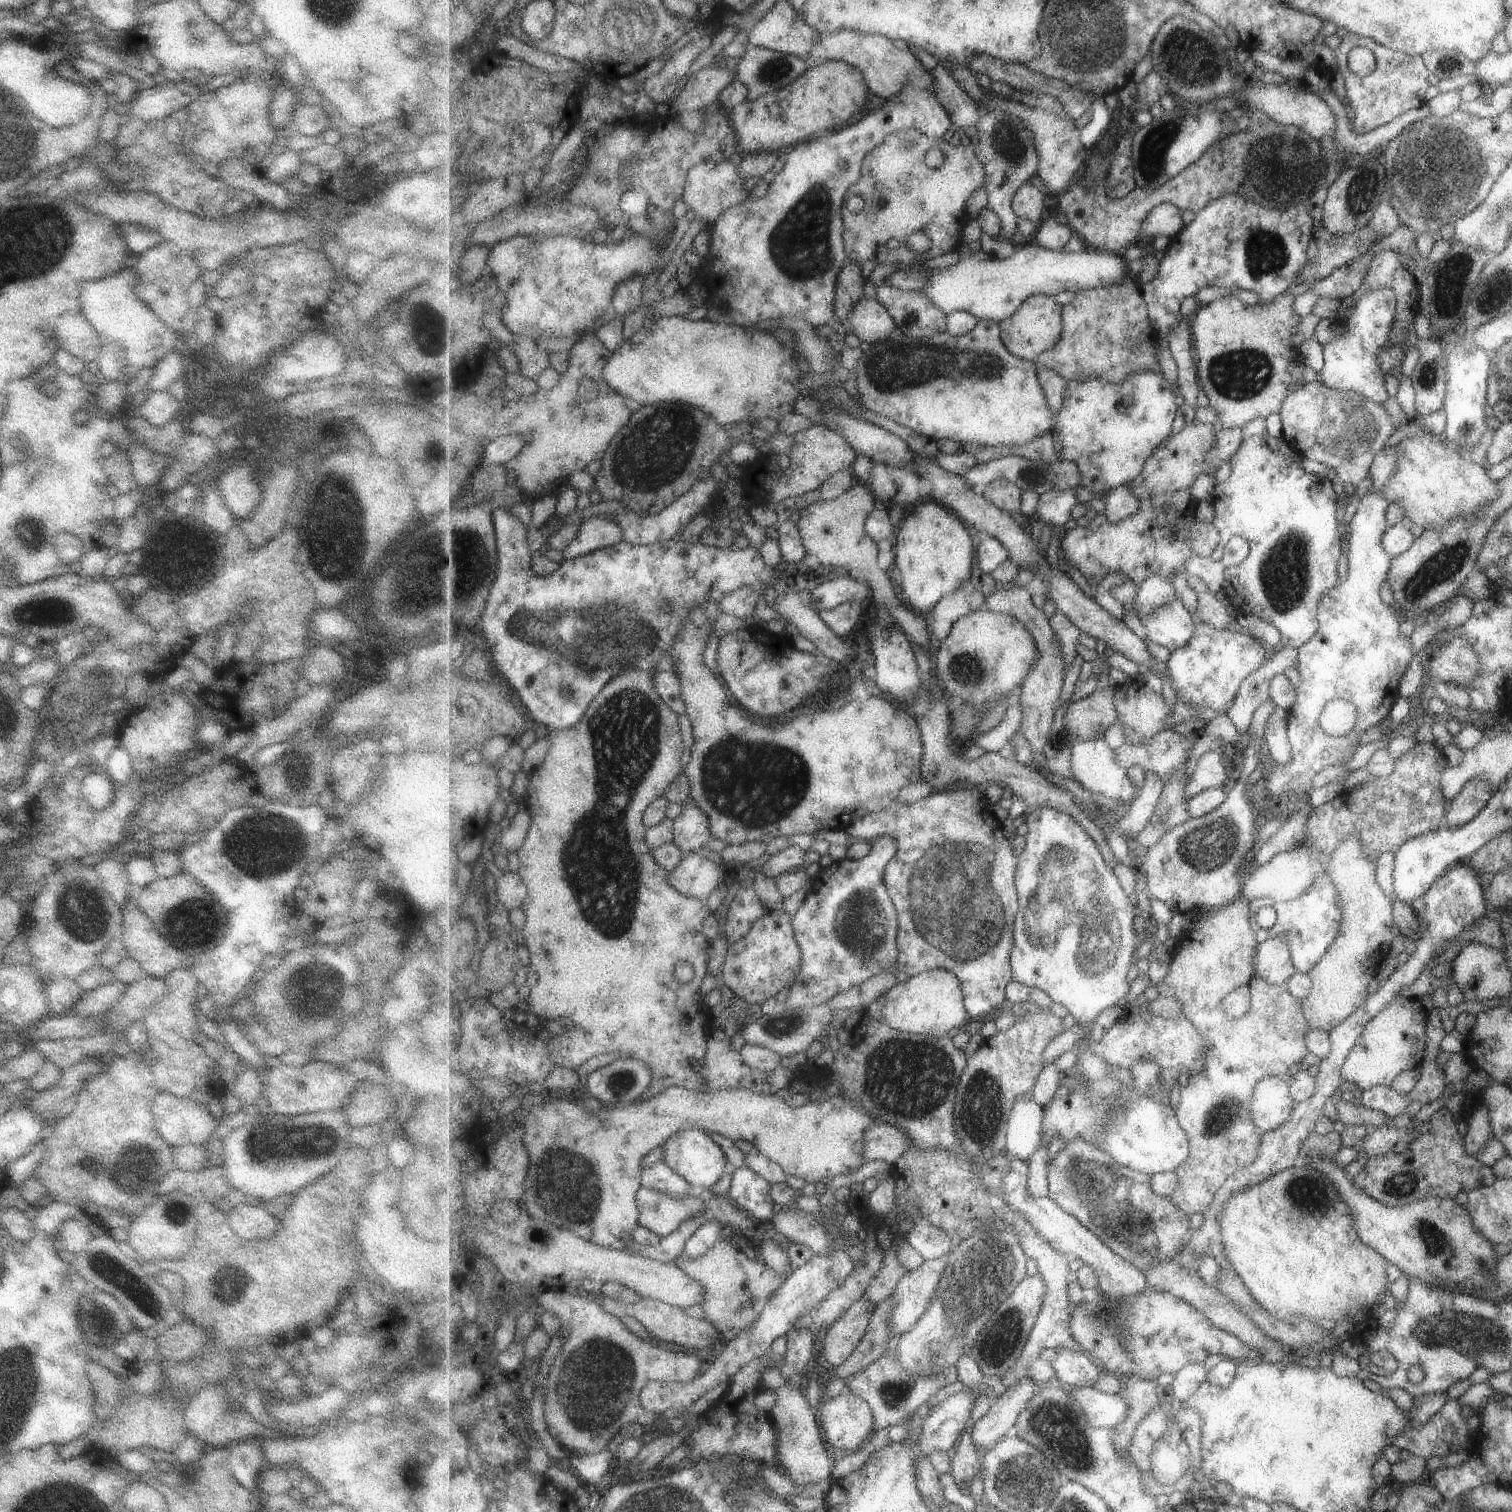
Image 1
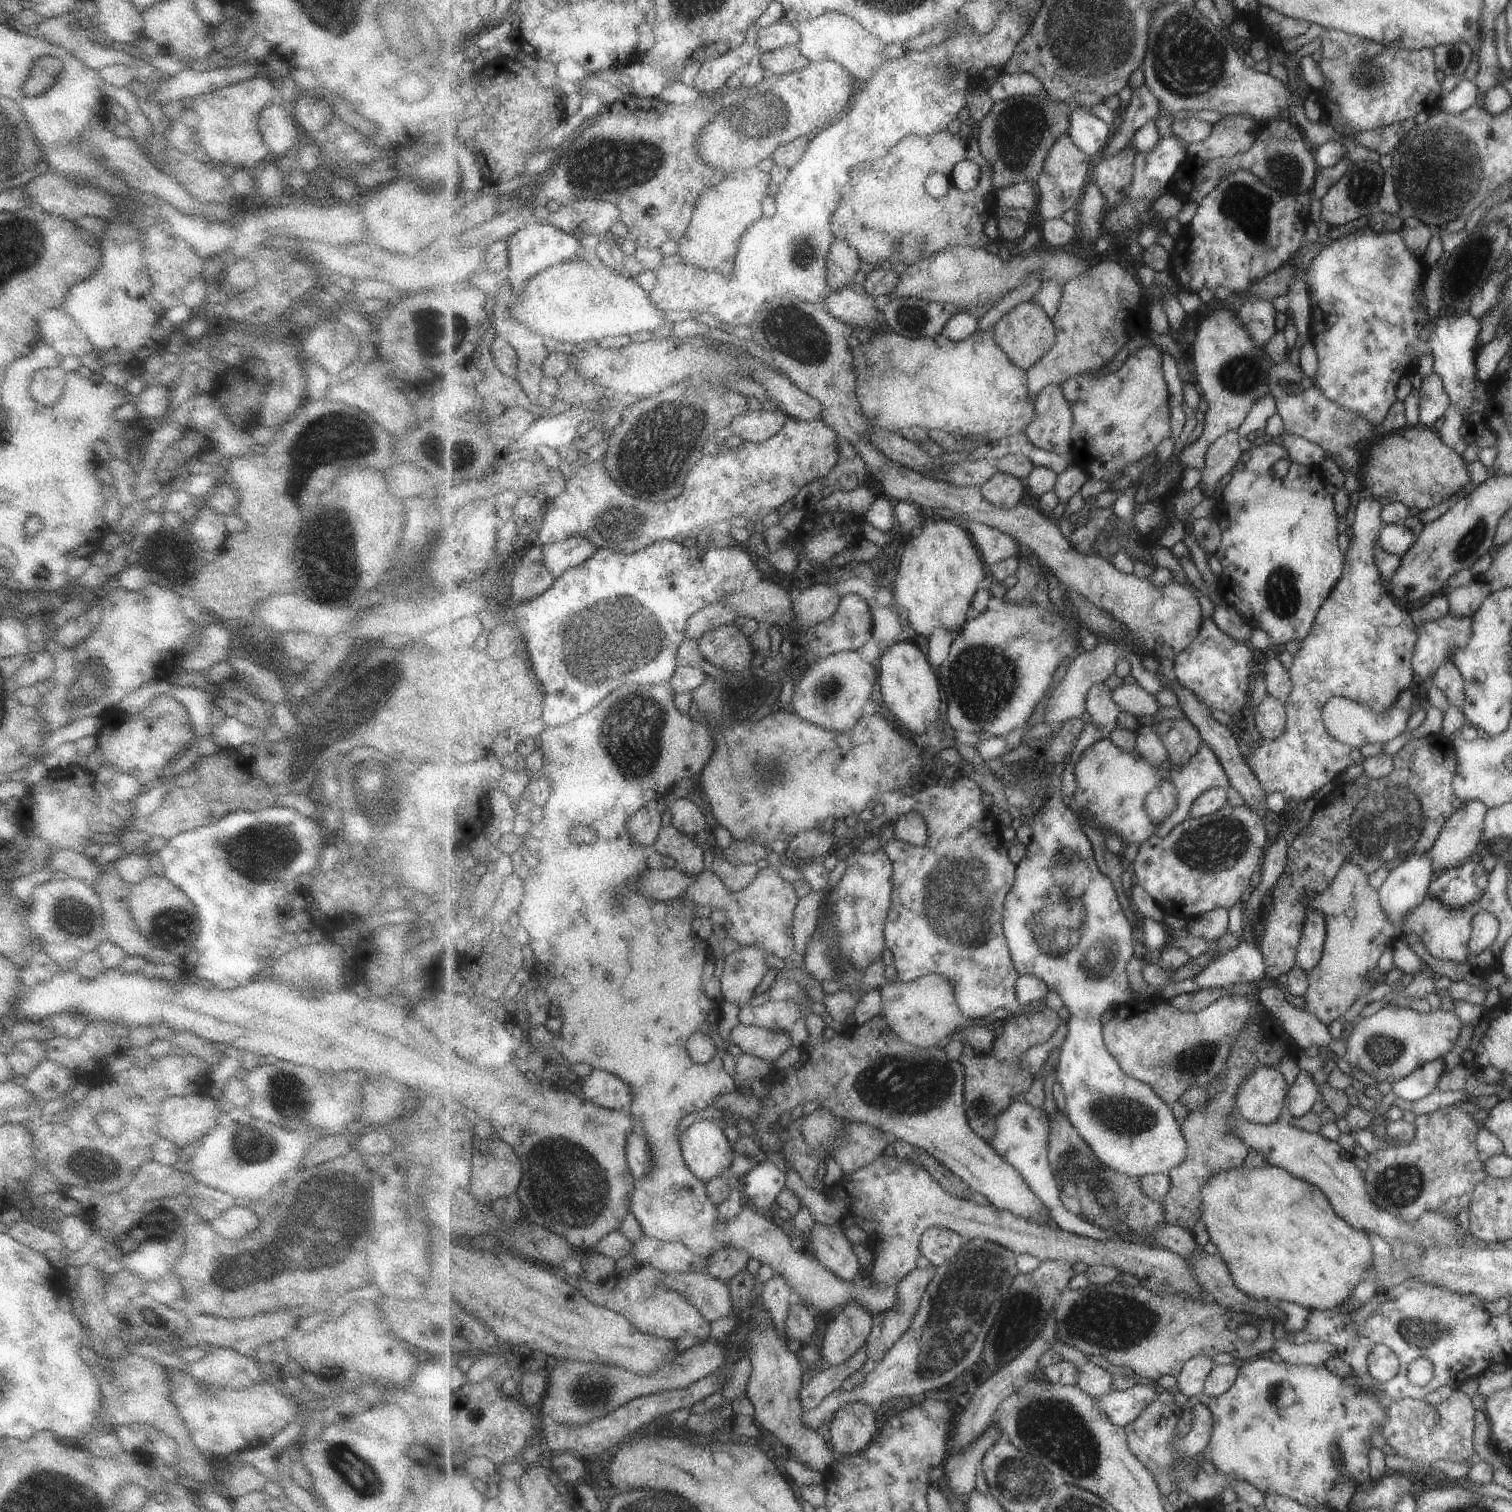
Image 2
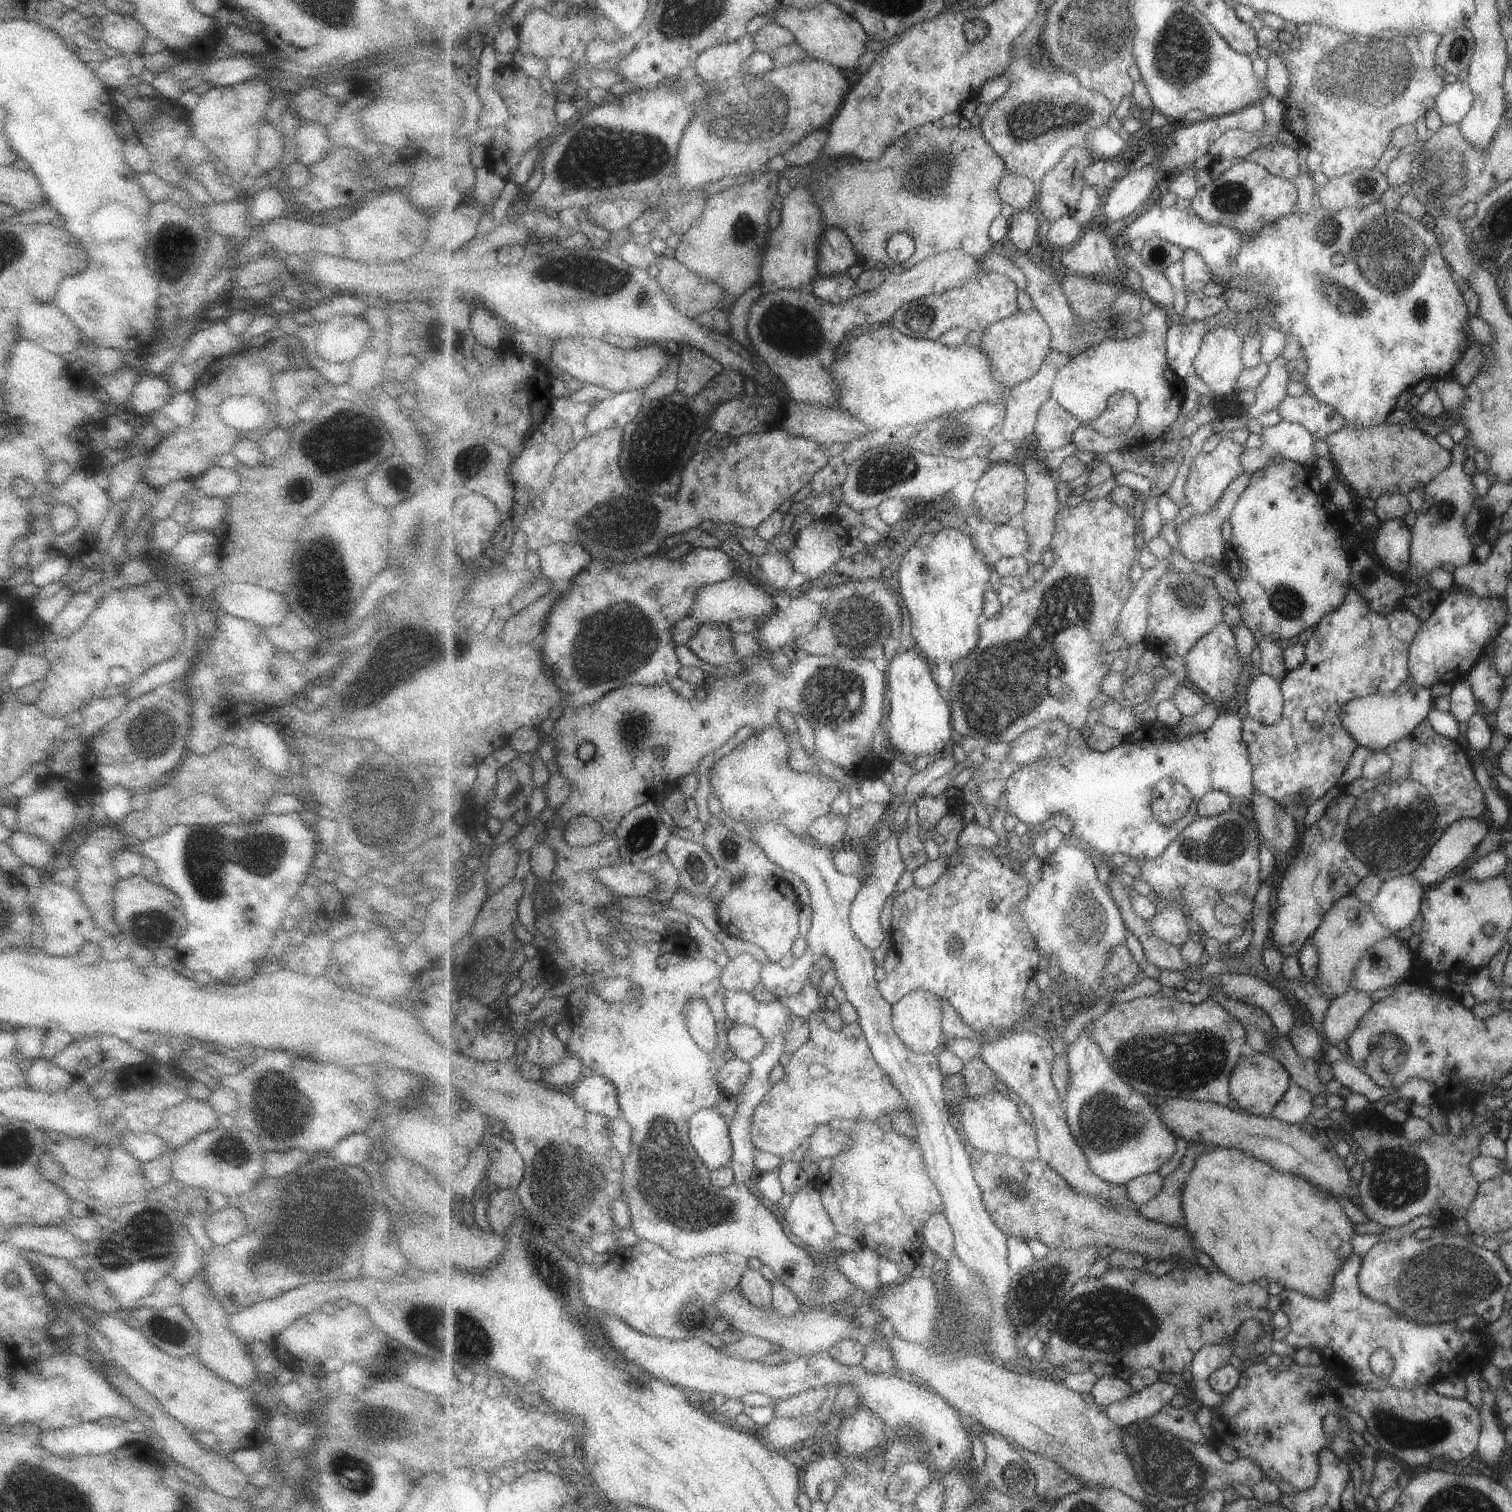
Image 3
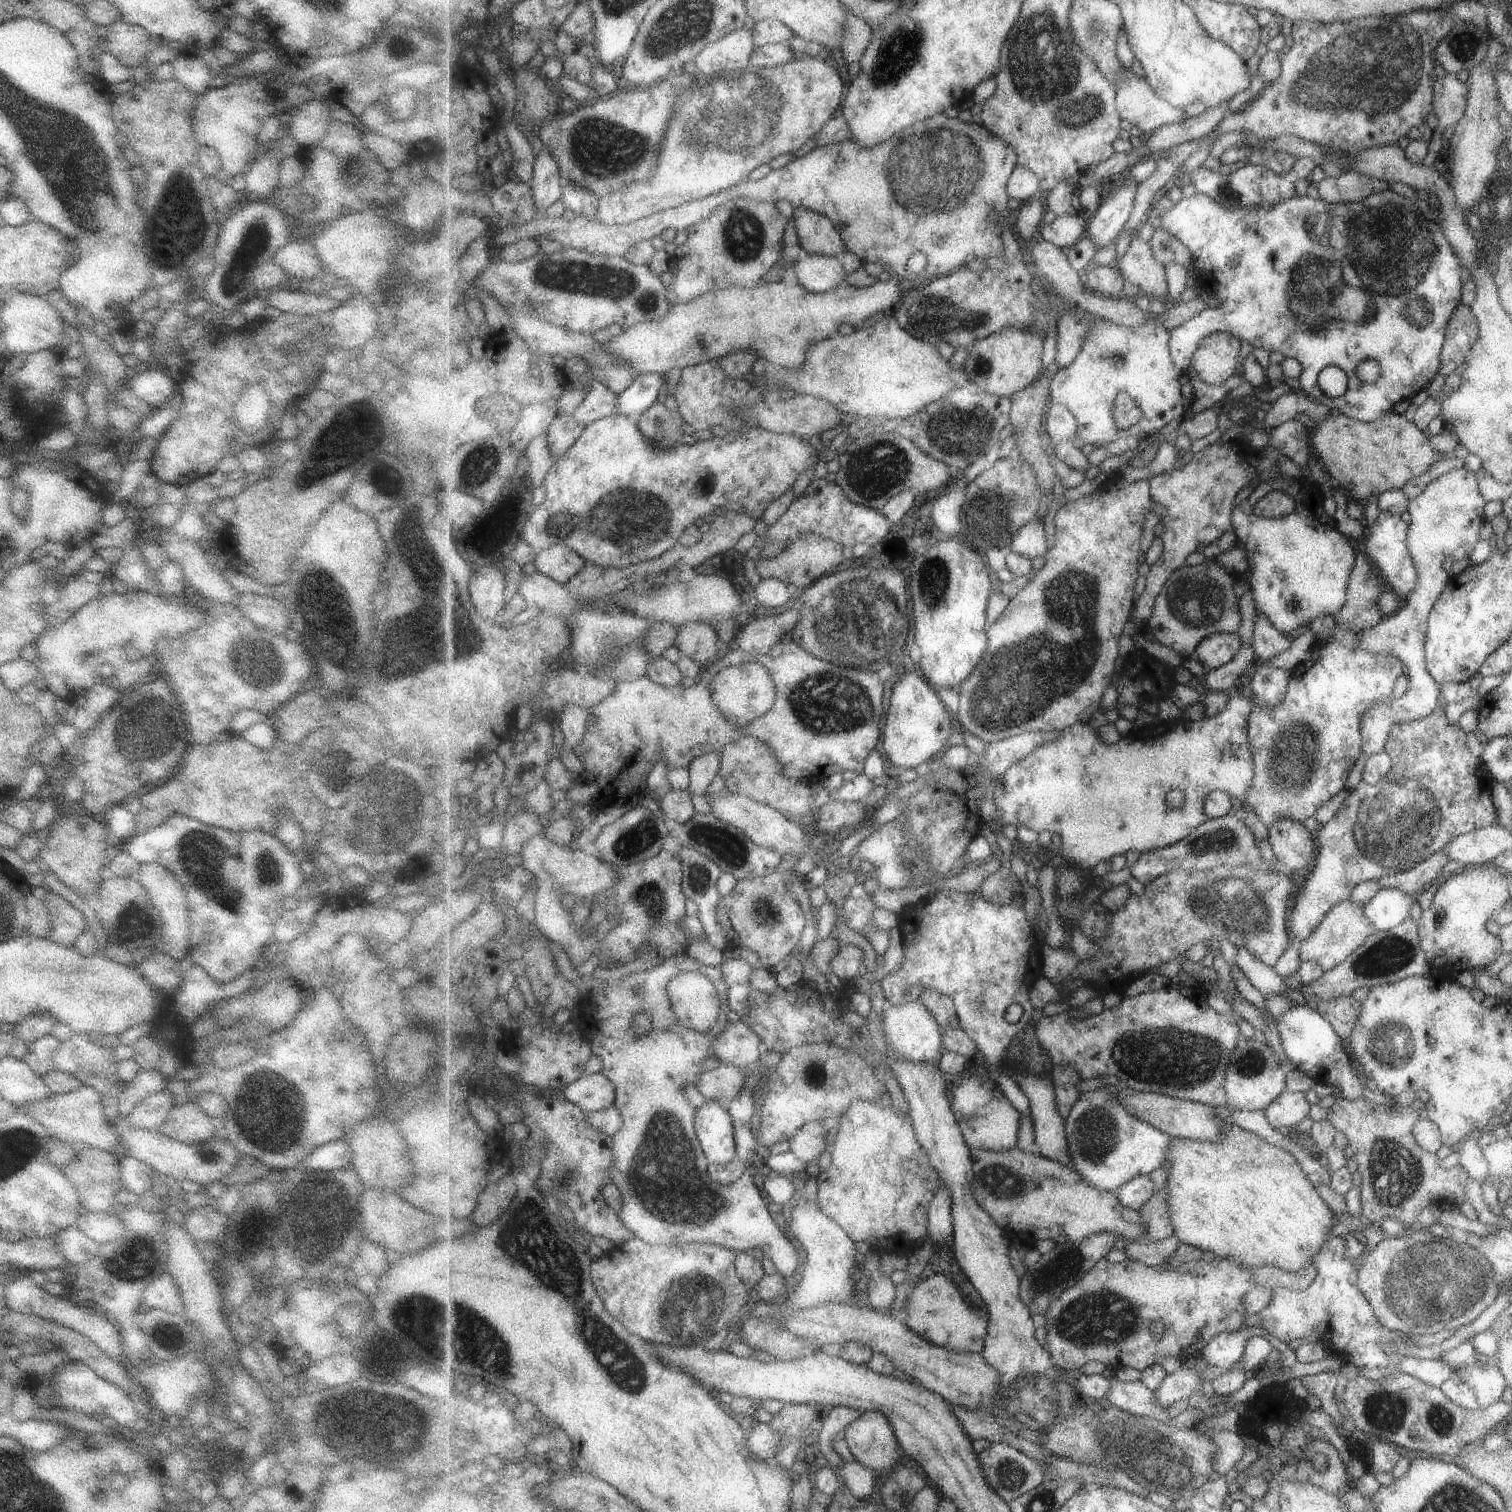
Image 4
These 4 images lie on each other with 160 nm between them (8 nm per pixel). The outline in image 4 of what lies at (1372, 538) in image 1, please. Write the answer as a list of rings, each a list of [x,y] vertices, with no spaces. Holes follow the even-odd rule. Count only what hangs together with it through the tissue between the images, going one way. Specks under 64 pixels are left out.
[[[1335,624],[1334,629],[1332,630],[1332,637],[1327,641],[1318,641],[1312,648],[1314,658],[1307,662],[1302,662],[1299,666],[1296,666],[1295,670],[1293,670],[1285,700],[1275,708],[1264,707],[1257,704],[1253,707],[1248,720],[1248,735],[1254,752],[1256,776],[1252,787],[1248,790],[1246,800],[1242,804],[1243,815],[1244,812],[1256,812],[1268,828],[1274,820],[1280,819],[1281,817],[1305,822],[1307,818],[1314,816],[1320,806],[1323,806],[1325,802],[1331,800],[1333,796],[1339,794],[1339,792],[1345,788],[1345,778],[1347,778],[1348,771],[1353,762],[1355,762],[1355,758],[1359,756],[1358,724],[1359,717],[1362,716],[1361,712],[1363,712],[1369,704],[1373,704],[1373,702],[1386,703],[1391,699],[1391,687],[1393,686],[1393,682],[1397,680],[1397,676],[1404,672],[1404,665],[1399,659],[1397,659],[1397,657],[1393,657],[1387,653],[1369,654],[1369,652],[1365,652],[1361,649],[1359,647],[1360,638],[1358,637],[1358,634],[1359,632],[1355,632],[1352,628],[1345,628],[1344,626]]]

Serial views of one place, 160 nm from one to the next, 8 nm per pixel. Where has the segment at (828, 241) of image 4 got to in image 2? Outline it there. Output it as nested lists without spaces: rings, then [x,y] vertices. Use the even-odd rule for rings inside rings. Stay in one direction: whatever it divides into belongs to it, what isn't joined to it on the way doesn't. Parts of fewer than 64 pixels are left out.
[[[835,237],[828,252],[828,286],[832,292],[838,292],[853,282],[855,274],[860,272],[862,258],[856,248]]]

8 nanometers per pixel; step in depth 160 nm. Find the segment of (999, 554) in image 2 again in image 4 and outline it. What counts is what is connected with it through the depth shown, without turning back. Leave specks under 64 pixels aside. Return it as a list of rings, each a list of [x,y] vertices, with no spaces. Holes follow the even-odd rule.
[[[1040,521],[1028,522],[1021,527],[1009,543],[1009,549],[1013,553],[1022,554],[1027,558],[1037,558],[1047,554],[1047,530]]]

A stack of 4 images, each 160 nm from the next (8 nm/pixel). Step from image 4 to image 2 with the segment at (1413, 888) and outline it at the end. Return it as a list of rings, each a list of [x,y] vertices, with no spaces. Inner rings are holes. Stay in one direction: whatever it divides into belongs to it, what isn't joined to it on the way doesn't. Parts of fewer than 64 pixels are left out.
[[[1477,799],[1464,801],[1440,828],[1427,852],[1434,876],[1466,860],[1480,842],[1481,825],[1488,808]]]

